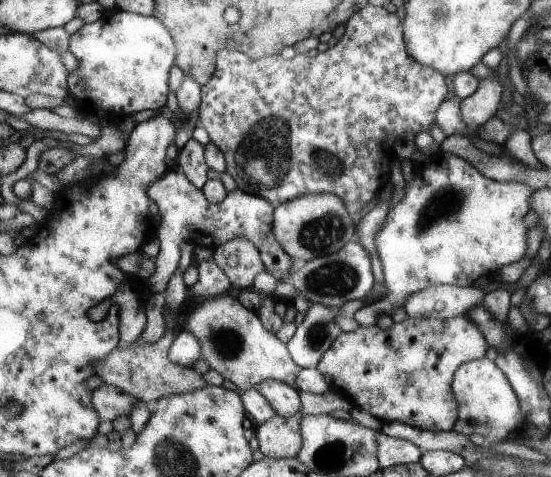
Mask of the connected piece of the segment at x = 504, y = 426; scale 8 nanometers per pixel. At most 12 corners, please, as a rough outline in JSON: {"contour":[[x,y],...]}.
{"contour":[[484,357],[454,390],[460,434],[508,436],[526,410],[509,375]]}

